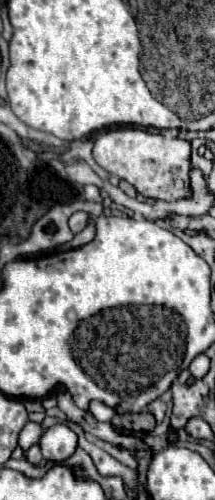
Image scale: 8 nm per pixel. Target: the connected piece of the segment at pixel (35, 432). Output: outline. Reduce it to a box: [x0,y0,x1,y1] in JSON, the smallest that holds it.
[19,422,43,454]

